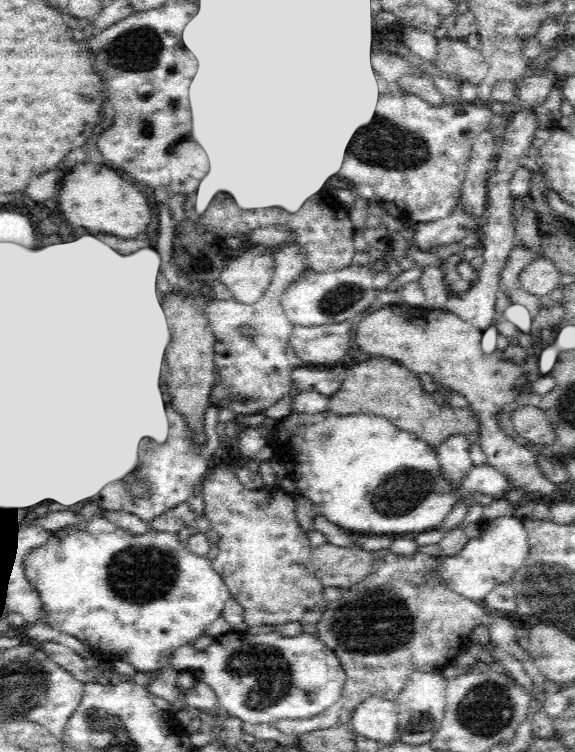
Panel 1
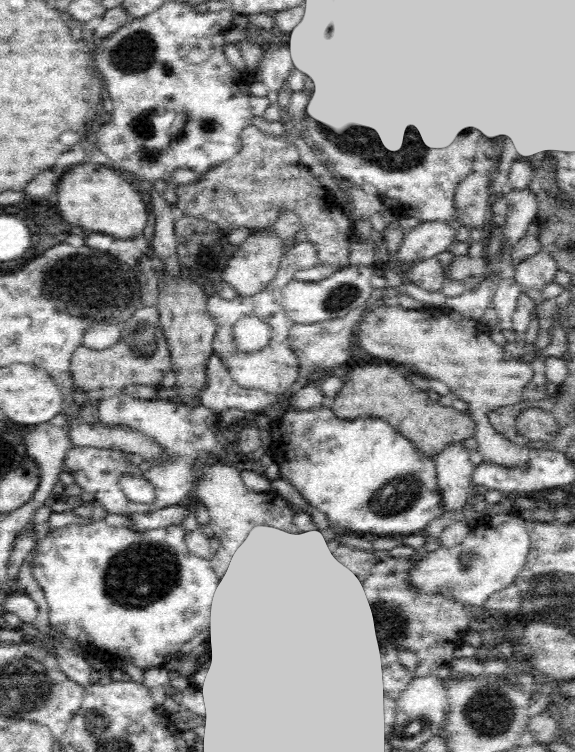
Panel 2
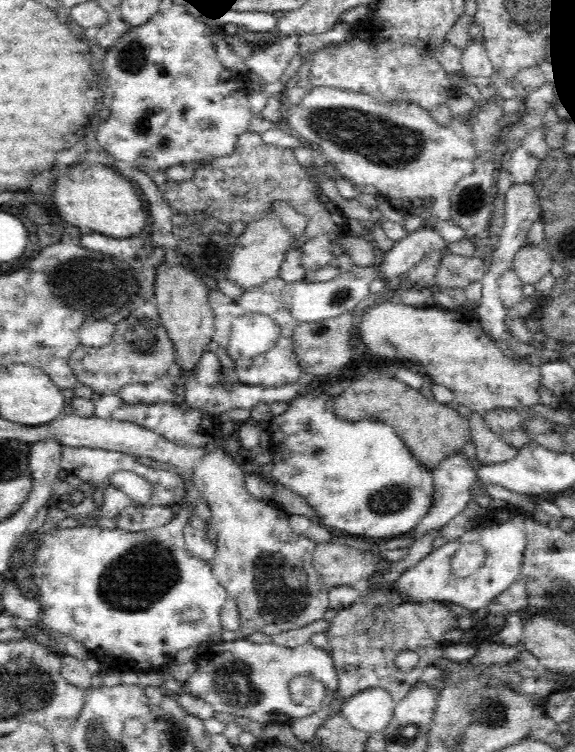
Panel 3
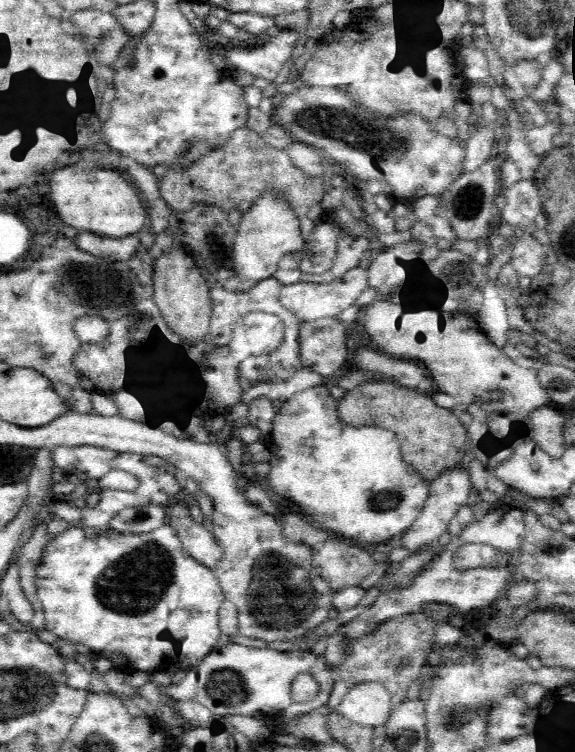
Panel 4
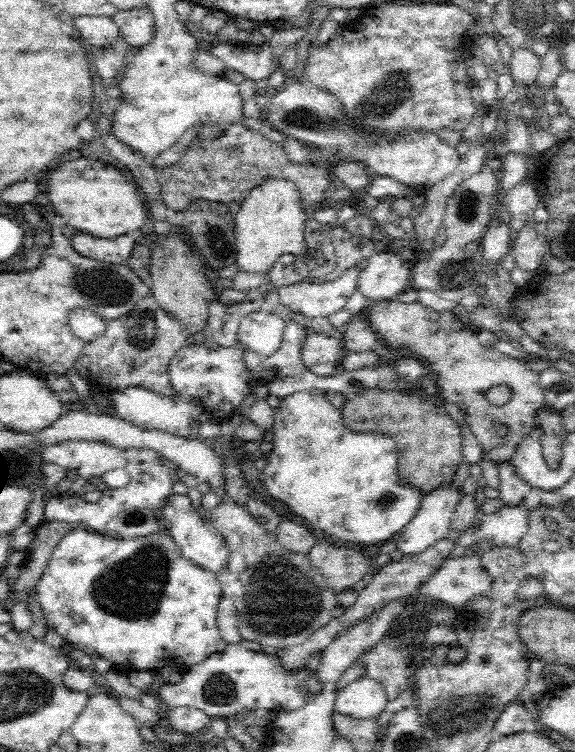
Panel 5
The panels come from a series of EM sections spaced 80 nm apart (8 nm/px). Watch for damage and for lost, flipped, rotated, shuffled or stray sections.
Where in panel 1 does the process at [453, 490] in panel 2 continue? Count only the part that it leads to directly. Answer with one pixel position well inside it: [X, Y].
[454, 453]

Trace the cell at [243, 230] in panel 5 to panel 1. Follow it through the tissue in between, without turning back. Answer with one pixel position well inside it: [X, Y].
[247, 278]

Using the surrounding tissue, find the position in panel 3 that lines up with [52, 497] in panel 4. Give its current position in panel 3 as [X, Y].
[52, 497]

